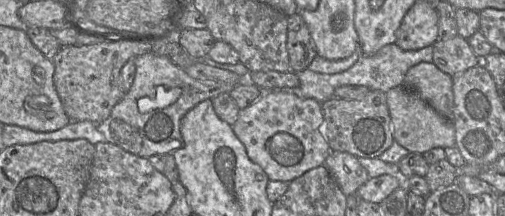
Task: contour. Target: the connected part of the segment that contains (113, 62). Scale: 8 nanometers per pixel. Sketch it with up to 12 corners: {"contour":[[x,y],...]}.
{"contour":[[174,39],[62,46],[54,84],[70,120],[100,123],[122,67],[147,53],[197,62]]}

